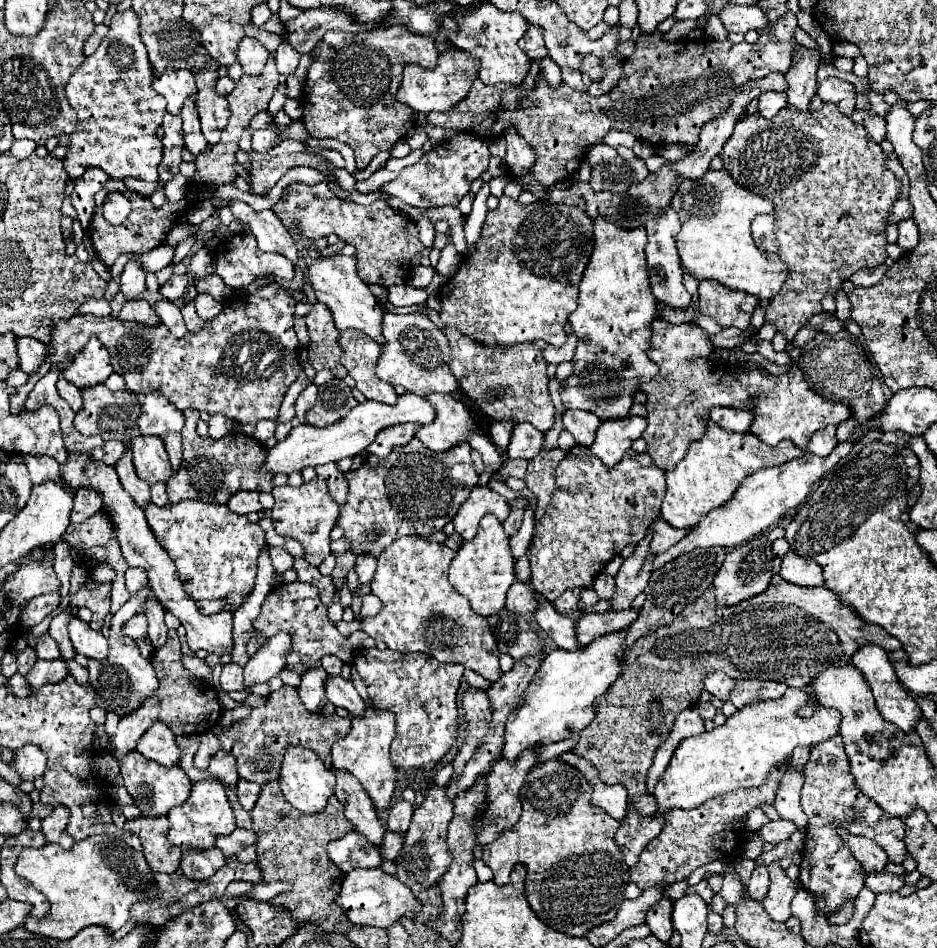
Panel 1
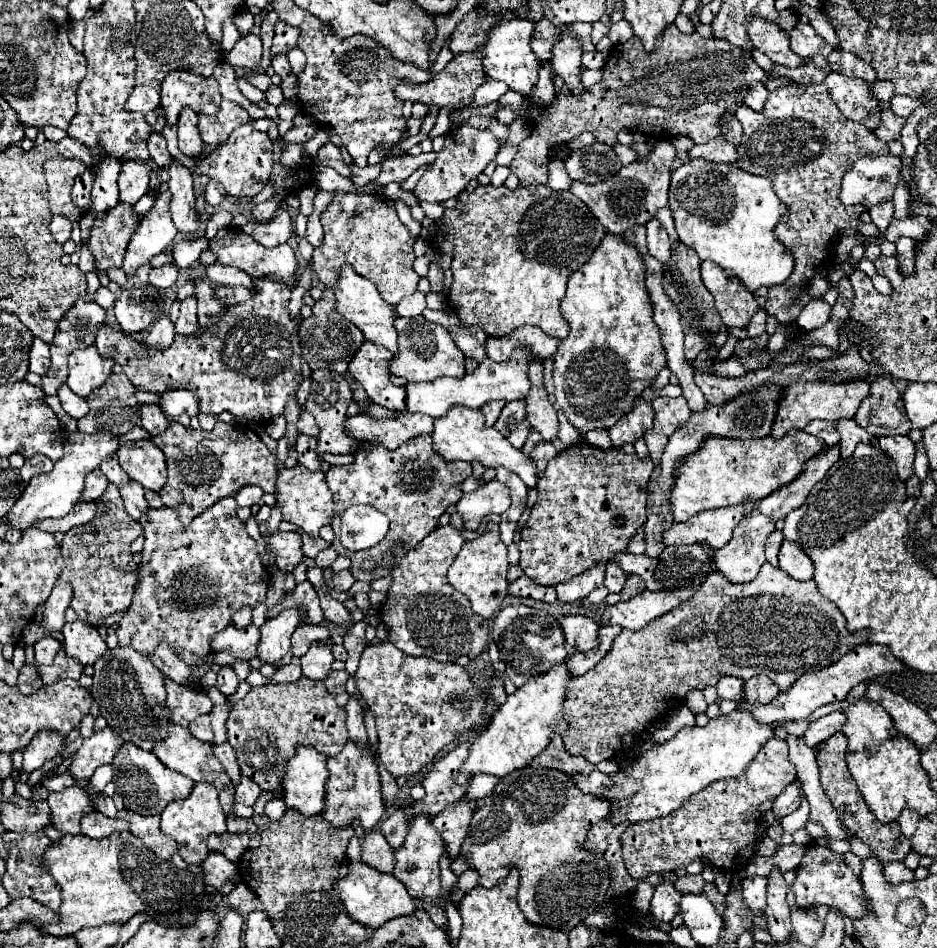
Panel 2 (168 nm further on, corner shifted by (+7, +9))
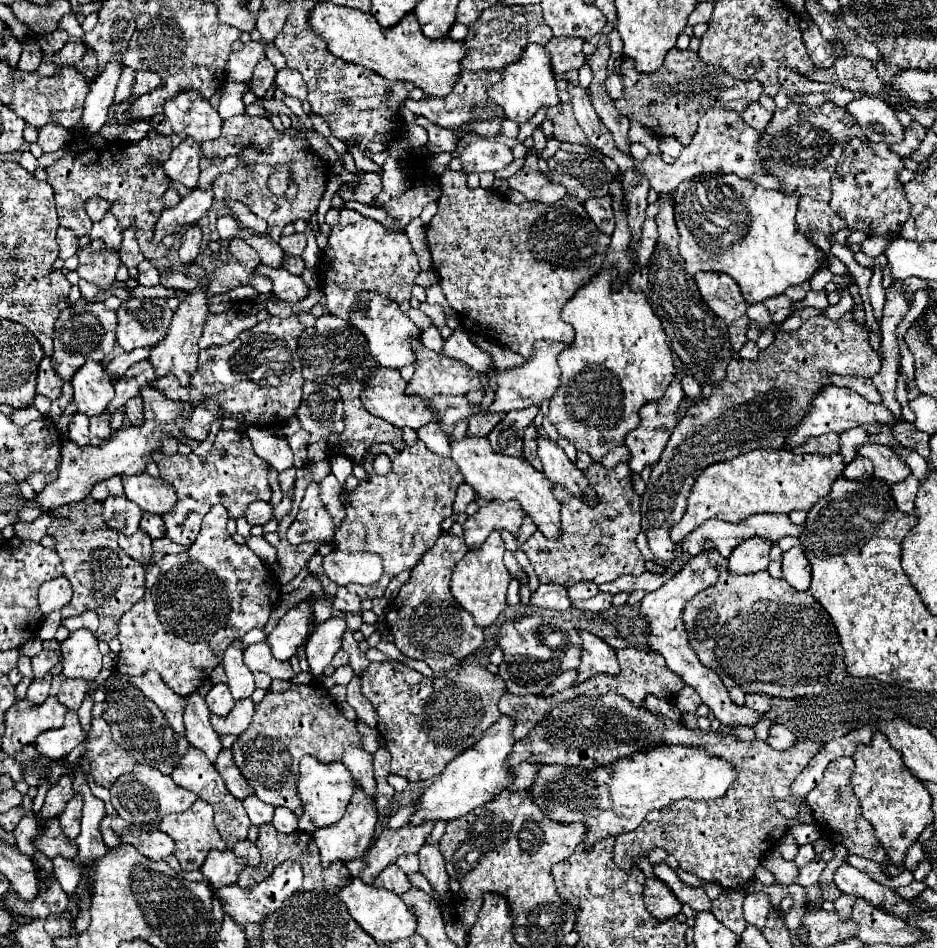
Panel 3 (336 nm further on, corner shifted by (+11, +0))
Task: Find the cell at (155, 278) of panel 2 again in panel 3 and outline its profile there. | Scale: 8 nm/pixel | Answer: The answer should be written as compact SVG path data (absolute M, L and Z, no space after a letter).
M143 260L137 268L139 268L137 280L139 280L141 286L157 286L159 284L159 278L161 278L159 270L149 260Z

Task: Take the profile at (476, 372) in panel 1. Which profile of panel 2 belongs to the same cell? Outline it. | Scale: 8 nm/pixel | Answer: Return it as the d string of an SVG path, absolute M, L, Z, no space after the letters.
M535 361L529 367L529 375L531 375L531 391L525 399L527 403L527 421L531 423L531 427L541 433L543 441L551 443L557 433L559 433L559 419L557 413L553 409L553 405L547 399L547 391L543 387L543 363Z

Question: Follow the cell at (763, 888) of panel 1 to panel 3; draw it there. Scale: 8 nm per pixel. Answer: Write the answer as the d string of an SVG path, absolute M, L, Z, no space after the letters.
M763 892L747 894L743 900L743 916L745 916L747 924L753 924L759 930L763 930L769 910L771 910L771 902Z

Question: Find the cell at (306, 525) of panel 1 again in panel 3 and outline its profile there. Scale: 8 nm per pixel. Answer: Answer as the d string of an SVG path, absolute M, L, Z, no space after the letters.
M319 482L307 486L301 500L299 514L287 530L287 540L291 544L301 542L331 542L335 534L333 518L327 514L327 508L319 500Z

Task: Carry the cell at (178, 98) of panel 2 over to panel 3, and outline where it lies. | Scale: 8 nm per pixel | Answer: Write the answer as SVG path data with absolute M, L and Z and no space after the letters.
M179 92L163 104L163 114L179 138L191 136L197 142L213 140L221 134L219 112L199 92Z

